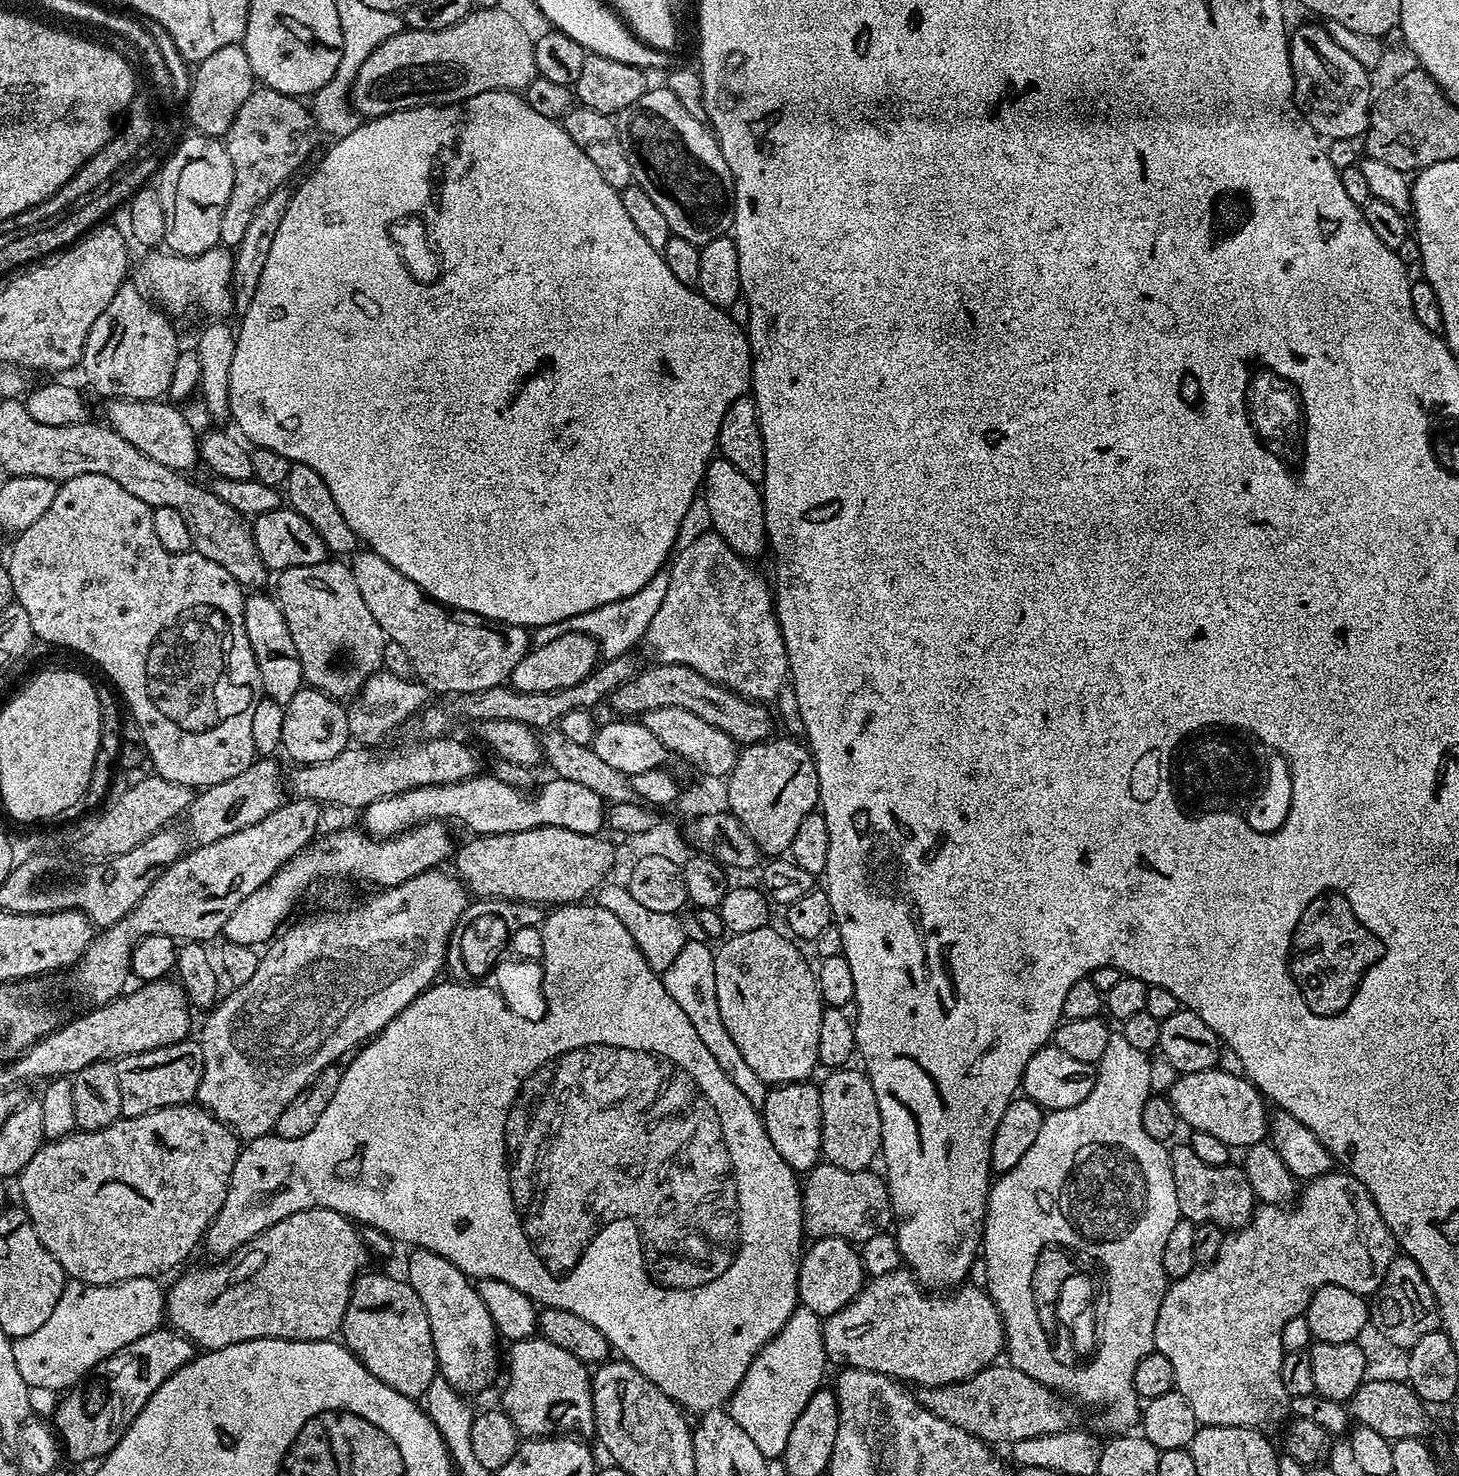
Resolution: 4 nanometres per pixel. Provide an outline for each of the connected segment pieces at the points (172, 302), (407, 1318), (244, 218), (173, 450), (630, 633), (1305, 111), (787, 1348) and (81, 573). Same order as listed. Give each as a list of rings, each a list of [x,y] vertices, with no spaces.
[[[217,246],[197,256],[176,256],[167,250],[152,250],[145,256],[148,257],[145,258],[140,272],[148,283],[147,291],[155,297],[159,307],[165,312],[175,314],[184,312],[187,308],[197,308],[200,312],[233,311],[230,285],[234,256],[227,247]]]
[[[372,1271],[357,1276],[352,1287],[340,1327],[342,1343],[356,1355],[362,1366],[366,1366],[366,1370],[370,1370],[370,1374],[374,1374],[374,1378],[386,1382],[386,1386],[398,1390],[398,1394],[419,1401],[426,1396],[430,1384],[438,1375],[426,1306],[422,1306],[422,1298],[414,1294],[407,1279],[395,1280],[384,1272]]]
[[[257,87],[242,102],[234,122],[229,126],[222,137],[226,154],[230,154],[230,166],[234,166],[234,190],[230,190],[230,202],[226,202],[226,211],[222,213],[222,234],[220,244],[235,246],[242,242],[246,229],[250,226],[250,218],[254,212],[274,190],[287,185],[288,179],[303,166],[312,150],[312,132],[314,133],[313,116],[309,105],[300,101],[296,96],[287,96],[273,88]]]
[[[109,399],[108,417],[106,423],[113,428],[130,446],[142,450],[154,462],[162,462],[162,466],[170,466],[175,472],[187,473],[188,468],[198,464],[200,460],[200,445],[198,432],[192,429],[192,424],[179,412],[172,402],[158,400],[114,400]]]
[[[662,570],[654,578],[650,578],[650,582],[646,582],[646,586],[638,590],[638,594],[630,594],[630,598],[606,602],[606,606],[586,610],[586,614],[574,614],[574,618],[535,629],[531,633],[531,643],[535,646],[547,646],[549,642],[554,642],[554,638],[562,638],[562,634],[586,634],[600,645],[604,660],[629,655],[633,651],[631,648],[643,641],[650,622],[654,622],[654,614],[658,614],[658,606],[662,606],[662,601],[666,598],[667,585],[668,574]]]
[[[1304,24],[1301,28],[1293,27],[1288,38],[1288,53],[1290,66],[1294,74],[1296,87],[1296,104],[1304,121],[1316,131],[1317,136],[1328,140],[1351,140],[1363,137],[1368,130],[1368,114],[1370,111],[1370,95],[1368,96],[1369,69],[1356,61],[1351,54],[1346,54],[1325,27],[1316,24]]]
[[[797,1306],[794,1314],[778,1330],[778,1334],[750,1362],[742,1382],[726,1405],[726,1411],[746,1430],[746,1435],[769,1458],[783,1457],[786,1441],[798,1414],[802,1414],[806,1402],[825,1383],[824,1367],[830,1361],[824,1349],[824,1330],[821,1317],[803,1306]]]
[[[78,474],[78,478],[63,481],[57,487],[54,494],[54,503],[46,510],[46,514],[42,514],[42,518],[38,518],[38,522],[34,522],[34,526],[30,526],[26,531],[19,533],[13,540],[16,541],[12,544],[12,553],[8,556],[6,567],[10,574],[10,582],[14,582],[15,603],[20,604],[22,610],[26,610],[26,614],[30,618],[33,637],[37,641],[45,640],[46,643],[57,644],[60,648],[73,648],[74,651],[89,656],[112,679],[110,681],[111,687],[118,693],[121,701],[125,700],[128,703],[128,708],[132,711],[129,712],[131,719],[135,720],[136,725],[140,727],[140,738],[144,751],[150,764],[156,767],[153,768],[155,775],[193,790],[203,790],[214,786],[218,782],[226,782],[226,778],[235,778],[236,775],[242,774],[242,770],[246,770],[252,765],[252,761],[257,759],[254,750],[254,710],[258,710],[258,702],[264,696],[264,687],[262,686],[262,674],[258,670],[258,662],[254,658],[254,650],[250,650],[250,638],[246,636],[246,622],[244,621],[244,597],[246,592],[242,585],[236,581],[234,574],[230,574],[230,570],[218,566],[218,562],[210,562],[210,558],[206,558],[194,550],[191,552],[171,552],[166,550],[166,546],[162,546],[162,542],[158,542],[158,534],[154,534],[152,509],[148,507],[146,502],[142,502],[142,498],[134,498],[134,494],[129,494],[123,486],[118,486],[118,482],[114,482],[114,478],[106,478],[106,474]]]

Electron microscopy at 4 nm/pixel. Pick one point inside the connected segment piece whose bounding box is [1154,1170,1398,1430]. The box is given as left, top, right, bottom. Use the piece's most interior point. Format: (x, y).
(1220, 1326)

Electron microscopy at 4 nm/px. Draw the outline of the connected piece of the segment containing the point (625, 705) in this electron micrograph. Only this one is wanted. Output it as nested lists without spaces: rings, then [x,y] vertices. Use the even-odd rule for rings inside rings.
[[[681,664],[653,665],[646,670],[641,669],[611,693],[608,703],[616,711],[613,713],[620,716],[643,716],[650,709],[678,706],[697,714],[698,718],[704,718],[710,725],[726,731],[739,745],[756,744],[771,737],[767,705],[745,699],[732,689],[705,678],[692,667]]]

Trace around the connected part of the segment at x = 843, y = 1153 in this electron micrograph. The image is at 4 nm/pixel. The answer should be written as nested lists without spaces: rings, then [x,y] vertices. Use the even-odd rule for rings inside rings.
[[[845,1066],[829,1071],[824,1081],[819,1081],[820,1101],[822,1102],[822,1156],[834,1166],[842,1166],[842,1170],[868,1170],[877,1163],[881,1155],[882,1118],[878,1114],[878,1098],[874,1098],[874,1086],[868,1073],[859,1067]]]

